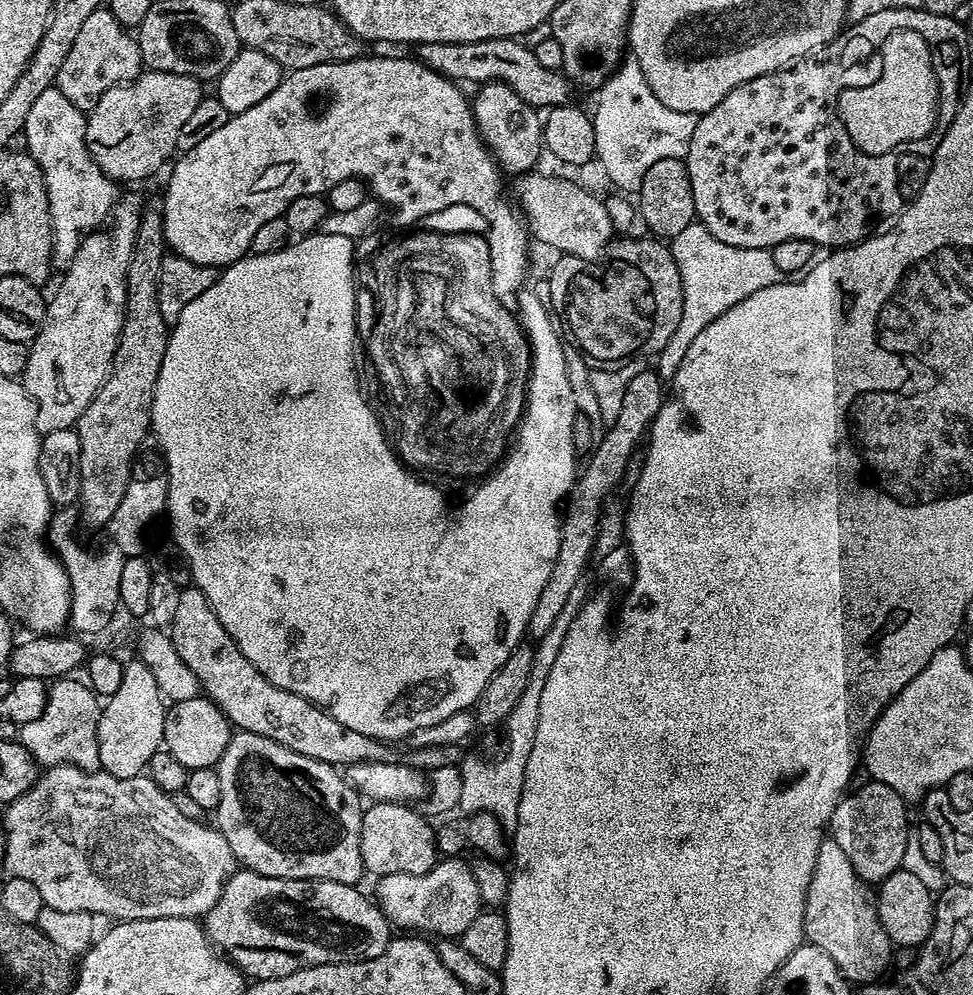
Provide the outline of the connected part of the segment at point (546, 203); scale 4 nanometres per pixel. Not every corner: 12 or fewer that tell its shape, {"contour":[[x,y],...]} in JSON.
{"contour":[[524,174],[514,200],[557,253],[601,259],[610,214],[560,176]]}

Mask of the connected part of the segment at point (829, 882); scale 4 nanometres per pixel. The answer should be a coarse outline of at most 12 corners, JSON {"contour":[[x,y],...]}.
{"contour":[[818,846],[804,938],[845,977],[883,977],[894,945],[873,889]]}

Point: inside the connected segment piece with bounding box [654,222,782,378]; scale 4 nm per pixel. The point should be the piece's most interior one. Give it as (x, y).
(714, 276)

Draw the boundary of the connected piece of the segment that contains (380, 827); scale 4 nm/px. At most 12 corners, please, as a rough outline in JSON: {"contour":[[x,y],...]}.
{"contour":[[369,803],[365,873],[426,874],[433,821],[411,803]]}

